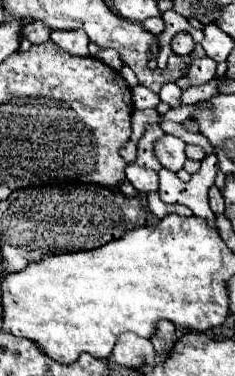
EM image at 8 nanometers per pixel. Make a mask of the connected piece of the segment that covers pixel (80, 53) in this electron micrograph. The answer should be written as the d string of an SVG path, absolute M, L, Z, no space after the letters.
M52 31L50 39L74 57L90 57L88 37L82 31Z

